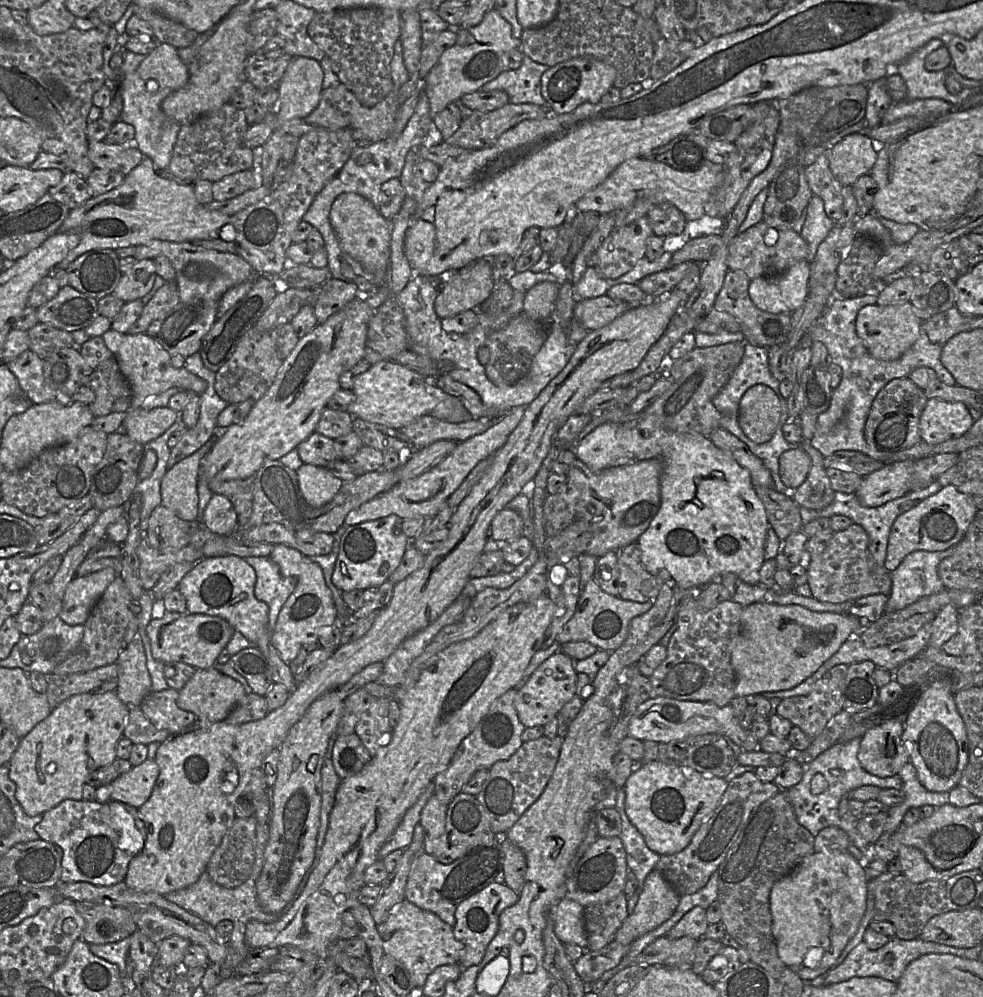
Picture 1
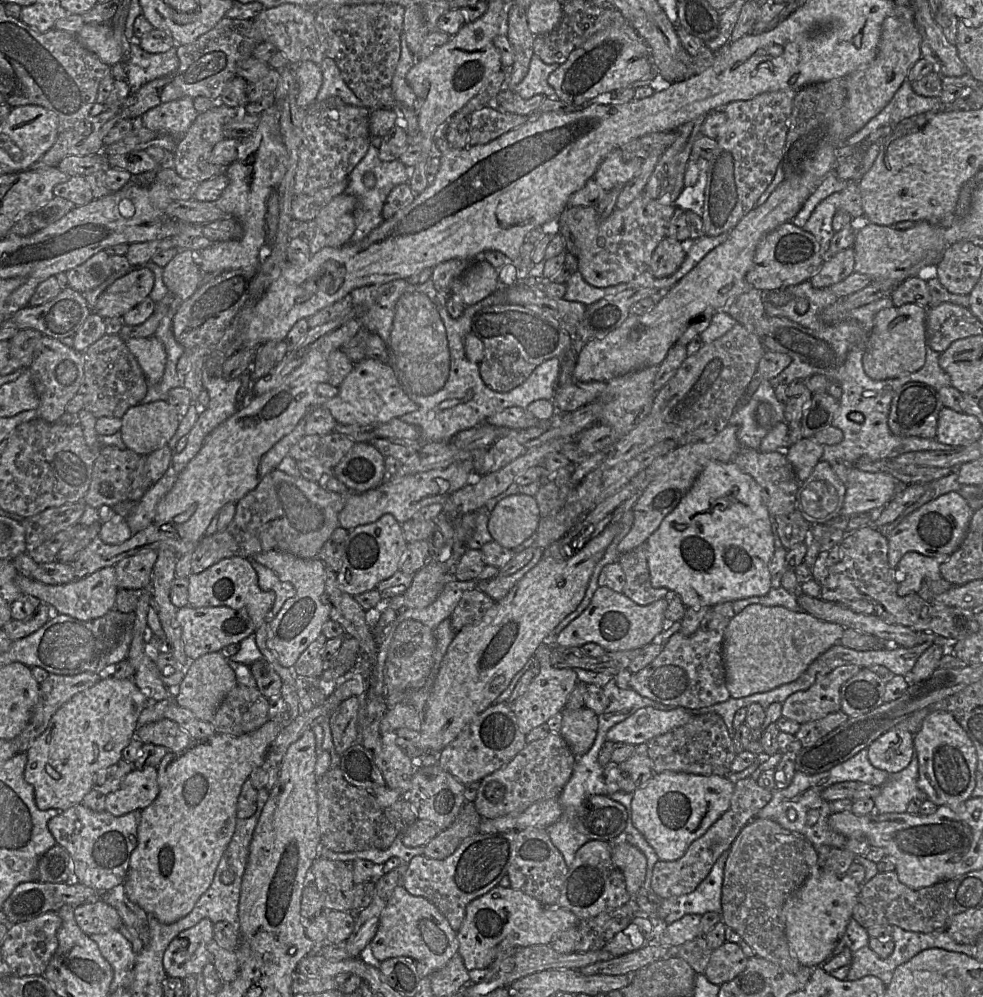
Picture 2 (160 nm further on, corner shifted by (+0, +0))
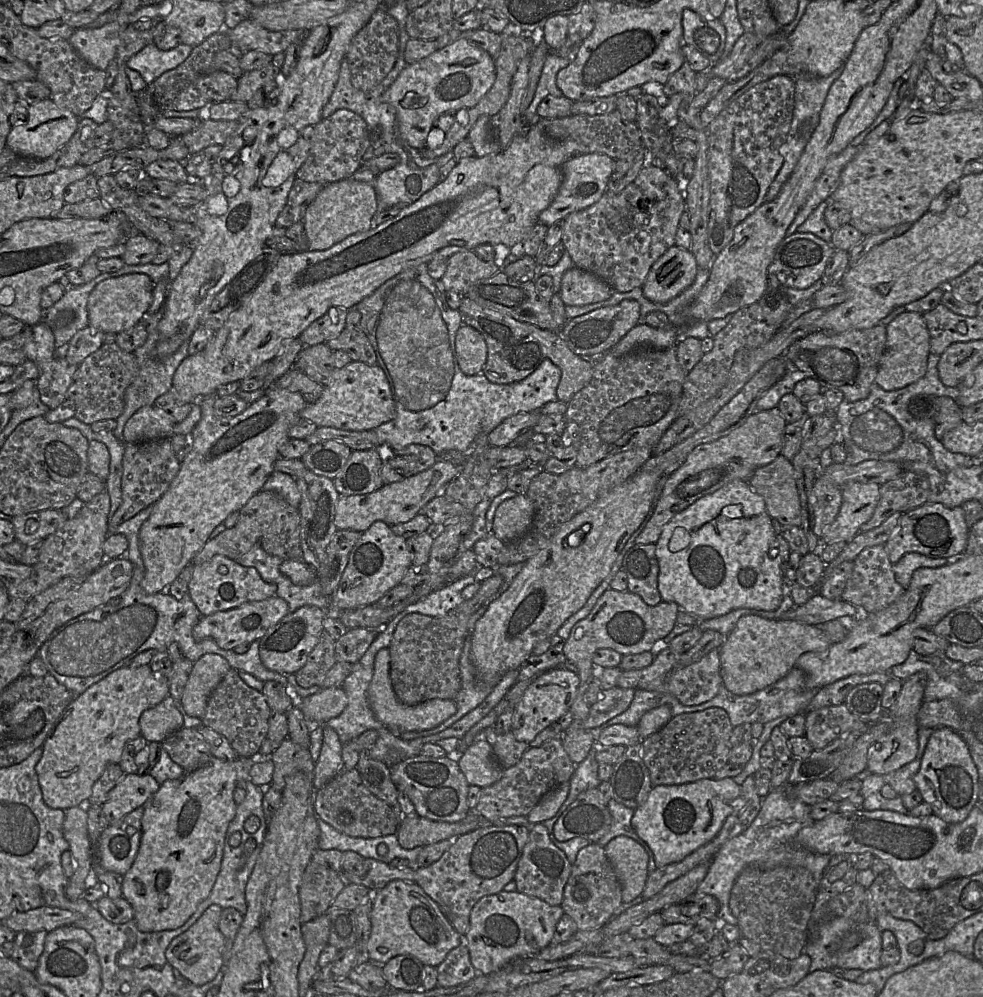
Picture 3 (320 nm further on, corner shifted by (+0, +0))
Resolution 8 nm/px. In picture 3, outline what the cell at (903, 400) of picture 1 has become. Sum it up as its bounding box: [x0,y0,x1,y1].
[908,395,963,441]

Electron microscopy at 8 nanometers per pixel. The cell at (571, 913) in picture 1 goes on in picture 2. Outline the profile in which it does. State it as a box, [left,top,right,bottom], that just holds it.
[457,885,579,971]

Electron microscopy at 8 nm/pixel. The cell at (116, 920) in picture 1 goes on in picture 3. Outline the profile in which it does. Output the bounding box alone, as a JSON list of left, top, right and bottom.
[1,906,81,933]

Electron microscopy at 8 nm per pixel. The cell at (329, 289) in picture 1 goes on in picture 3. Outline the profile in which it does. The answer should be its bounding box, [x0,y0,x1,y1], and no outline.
[298,307,348,346]

